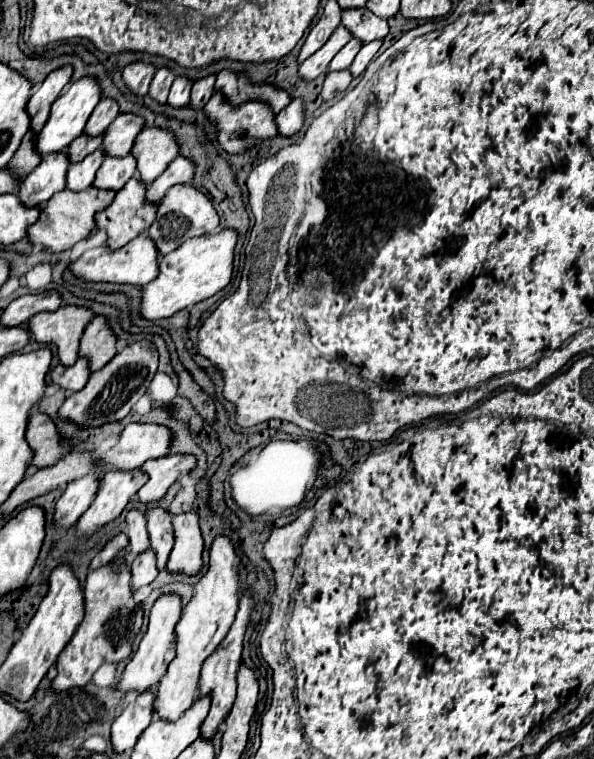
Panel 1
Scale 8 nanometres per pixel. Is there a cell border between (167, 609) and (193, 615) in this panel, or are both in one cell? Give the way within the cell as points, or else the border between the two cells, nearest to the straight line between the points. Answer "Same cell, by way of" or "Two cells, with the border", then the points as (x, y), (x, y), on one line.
Two cells, with the border (168, 666), (175, 658), (175, 651), (173, 651), (173, 641), (175, 641), (176, 637), (175, 627), (180, 621), (183, 610)

